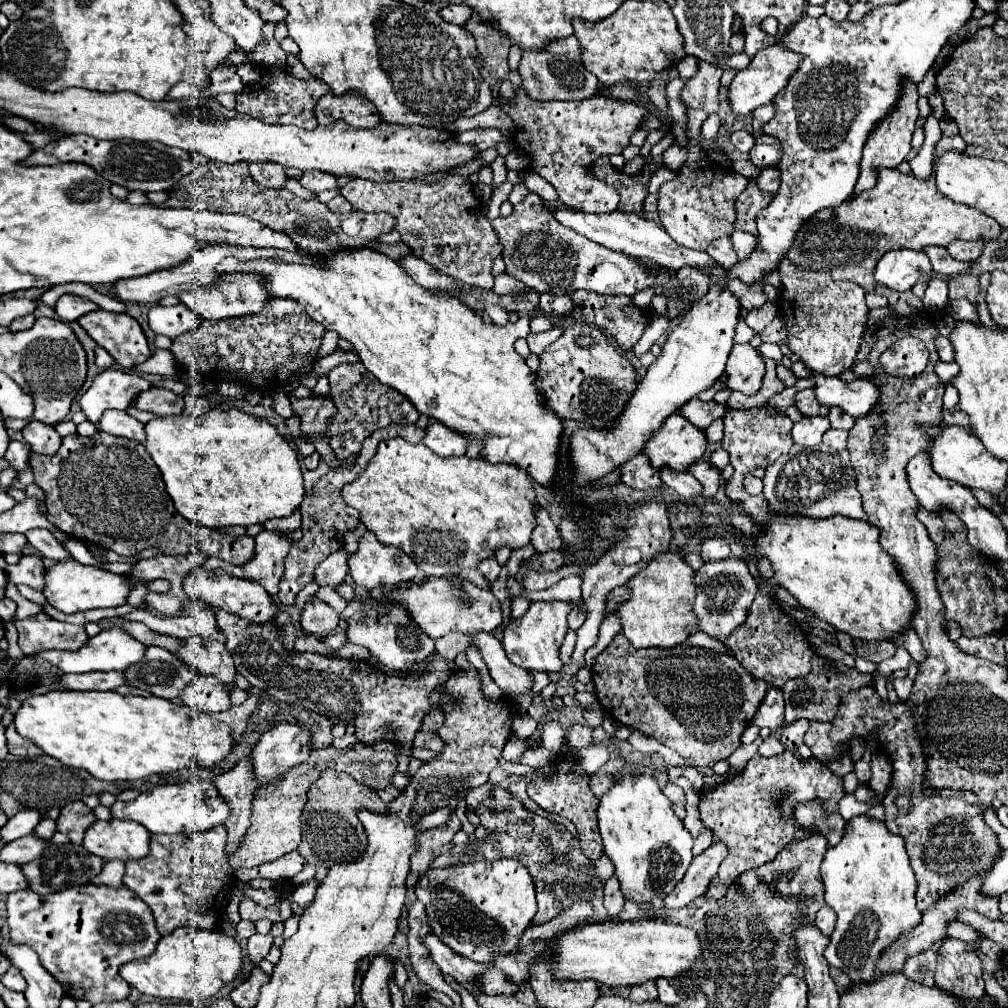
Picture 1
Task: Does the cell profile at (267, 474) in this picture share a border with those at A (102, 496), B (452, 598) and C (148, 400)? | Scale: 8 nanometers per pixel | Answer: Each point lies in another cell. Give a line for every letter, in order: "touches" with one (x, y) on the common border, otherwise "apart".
A: touches (169, 494)
B: apart
C: touches (170, 415)

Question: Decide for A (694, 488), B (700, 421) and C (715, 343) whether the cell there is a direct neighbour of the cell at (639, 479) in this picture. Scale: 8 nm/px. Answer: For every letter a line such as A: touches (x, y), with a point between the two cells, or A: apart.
A: touches (660, 478)
B: apart
C: touches (629, 458)

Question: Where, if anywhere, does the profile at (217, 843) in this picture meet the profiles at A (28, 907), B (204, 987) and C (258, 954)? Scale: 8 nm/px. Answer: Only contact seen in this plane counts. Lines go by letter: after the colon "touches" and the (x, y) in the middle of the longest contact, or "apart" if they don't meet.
A: touches (147, 905)
B: touches (191, 927)
C: apart

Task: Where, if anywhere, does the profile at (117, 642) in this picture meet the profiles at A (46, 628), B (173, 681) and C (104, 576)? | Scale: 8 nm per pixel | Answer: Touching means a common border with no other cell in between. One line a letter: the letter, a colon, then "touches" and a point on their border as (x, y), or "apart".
A: touches (64, 649)
B: touches (137, 660)
C: apart

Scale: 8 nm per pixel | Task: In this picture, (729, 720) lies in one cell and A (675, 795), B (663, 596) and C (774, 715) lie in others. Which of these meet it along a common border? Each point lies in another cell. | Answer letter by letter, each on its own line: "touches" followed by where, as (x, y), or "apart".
A: apart
B: touches (647, 647)
C: touches (759, 704)

